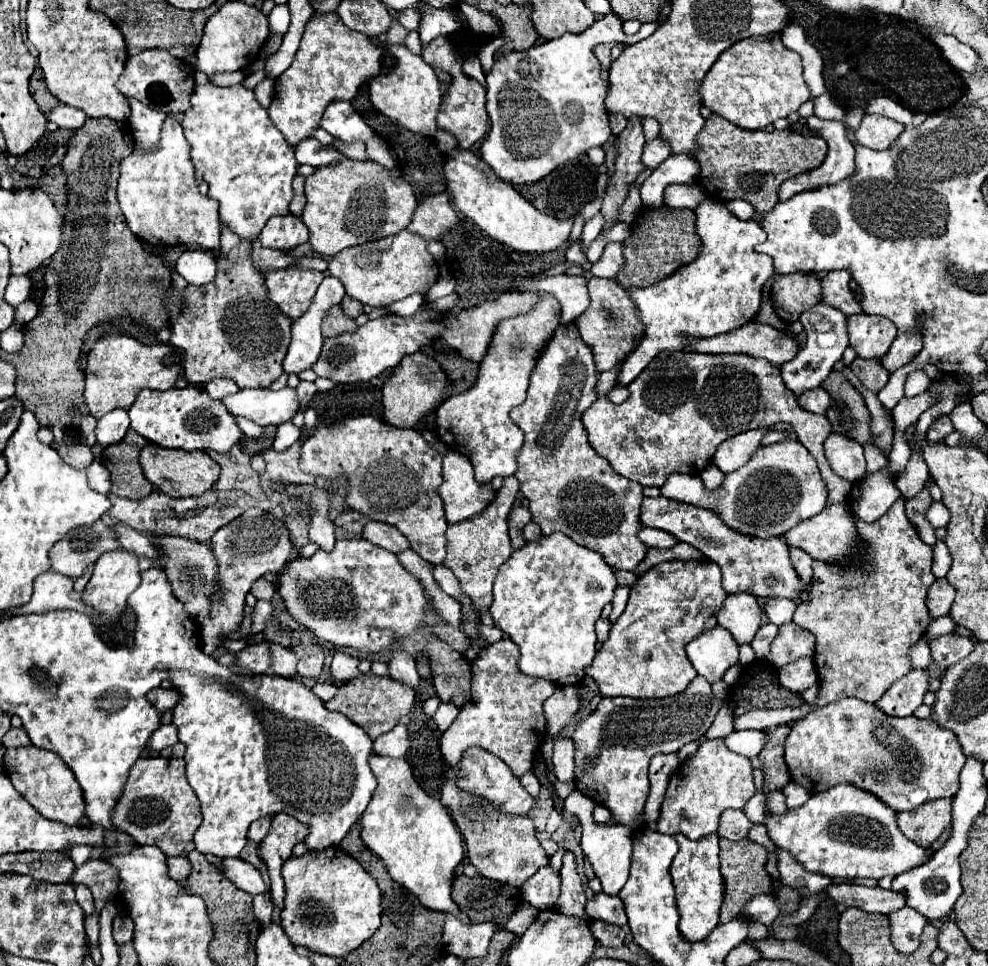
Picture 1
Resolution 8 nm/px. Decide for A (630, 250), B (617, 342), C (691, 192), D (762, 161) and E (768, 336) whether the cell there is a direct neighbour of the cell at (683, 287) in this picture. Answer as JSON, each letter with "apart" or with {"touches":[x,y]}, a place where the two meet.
{"A":{"touches":[679,267]},"B":{"touches":[635,312]},"C":{"touches":[700,203]},"D":{"touches":[716,200]},"E":{"touches":[719,333]}}

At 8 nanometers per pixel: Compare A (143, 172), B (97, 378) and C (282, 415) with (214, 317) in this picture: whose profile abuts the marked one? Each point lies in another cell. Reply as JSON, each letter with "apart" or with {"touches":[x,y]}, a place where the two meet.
{"A":{"touches":[219,237]},"B":{"touches":[181,354]},"C":{"touches":[254,388]}}

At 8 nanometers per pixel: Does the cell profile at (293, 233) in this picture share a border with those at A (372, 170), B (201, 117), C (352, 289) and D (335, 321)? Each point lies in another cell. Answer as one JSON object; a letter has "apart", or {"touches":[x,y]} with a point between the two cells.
{"A":{"touches":[306,227]},"B":{"touches":[267,221]},"C":"apart","D":"apart"}

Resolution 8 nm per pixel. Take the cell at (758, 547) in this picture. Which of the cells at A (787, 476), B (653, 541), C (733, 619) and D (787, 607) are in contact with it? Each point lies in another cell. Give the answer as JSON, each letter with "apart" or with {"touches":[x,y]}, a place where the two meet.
{"A":{"touches":[719,518]},"B":{"touches":[661,529]},"C":{"touches":[745,592]},"D":{"touches":[781,597]}}

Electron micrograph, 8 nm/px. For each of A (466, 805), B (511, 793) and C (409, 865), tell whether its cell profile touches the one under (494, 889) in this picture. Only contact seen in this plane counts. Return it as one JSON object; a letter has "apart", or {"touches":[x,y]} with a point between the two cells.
{"A":{"touches":[499,881]},"B":"apart","C":{"touches":[450,894]}}

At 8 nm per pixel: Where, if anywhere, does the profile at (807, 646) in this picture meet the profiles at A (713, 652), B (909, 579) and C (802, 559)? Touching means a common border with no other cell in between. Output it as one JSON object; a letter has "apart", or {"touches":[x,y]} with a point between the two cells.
{"A":"apart","B":{"touches":[808,631]},"C":"apart"}

